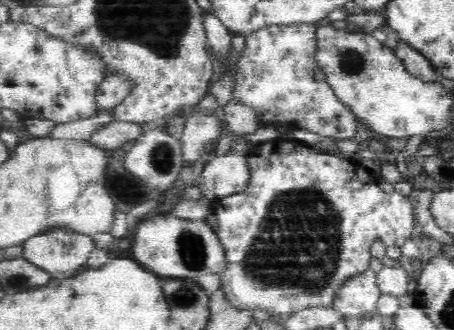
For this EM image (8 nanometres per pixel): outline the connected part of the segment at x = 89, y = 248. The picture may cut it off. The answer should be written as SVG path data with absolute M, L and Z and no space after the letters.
M51 227L23 244L23 257L48 272L76 270L97 248L91 235L66 227Z

